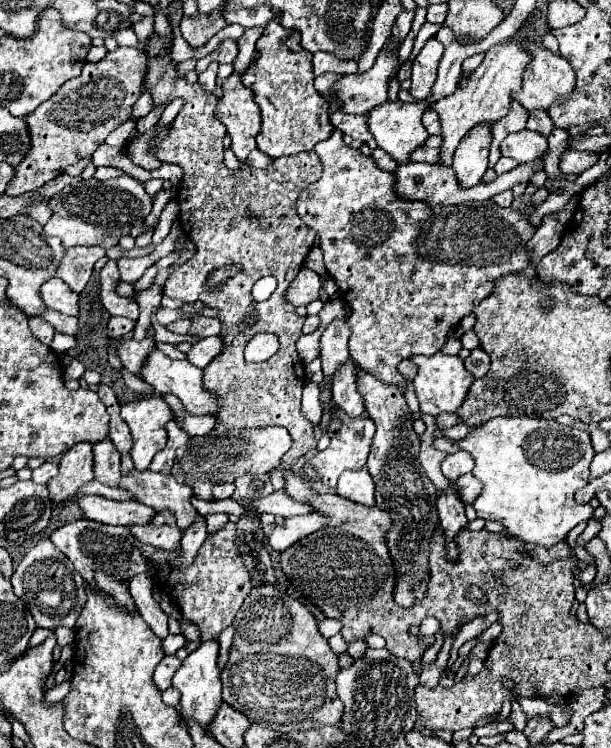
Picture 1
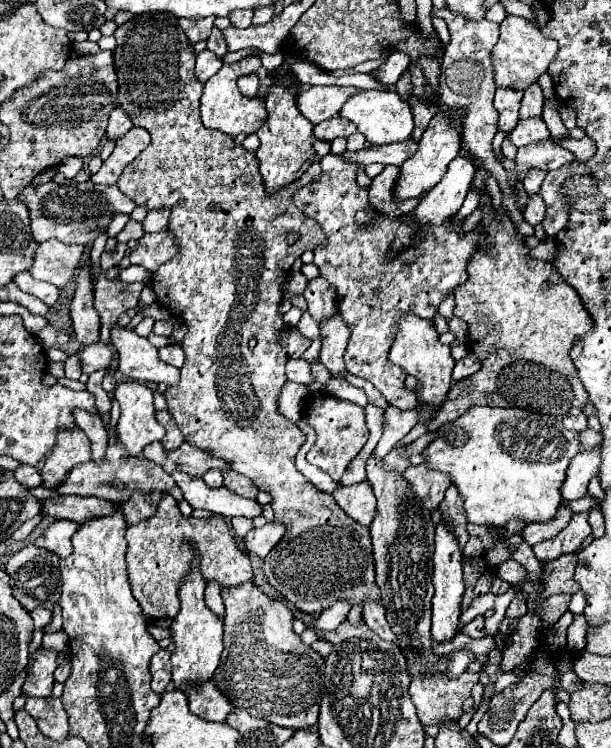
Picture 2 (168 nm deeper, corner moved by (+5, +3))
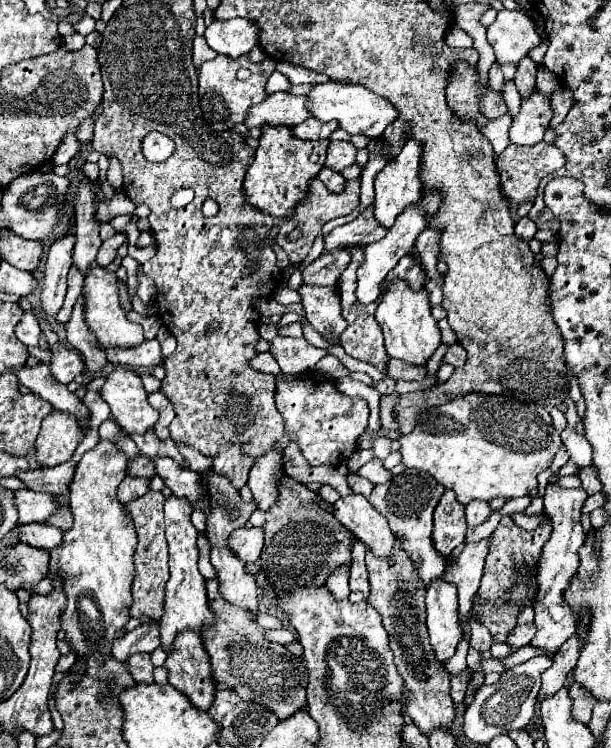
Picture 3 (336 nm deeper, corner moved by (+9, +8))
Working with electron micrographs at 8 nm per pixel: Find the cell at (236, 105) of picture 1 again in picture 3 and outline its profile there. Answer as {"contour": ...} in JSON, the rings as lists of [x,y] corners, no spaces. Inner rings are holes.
{"contour":[[[218,55],[212,61],[206,61],[198,67],[198,95],[204,119],[210,123],[214,131],[228,131],[242,123],[244,115],[248,115],[248,107],[262,103],[266,99],[266,81],[272,75],[276,61],[264,59],[262,63],[252,63],[248,55],[240,55],[238,59],[228,59],[226,55]]]}

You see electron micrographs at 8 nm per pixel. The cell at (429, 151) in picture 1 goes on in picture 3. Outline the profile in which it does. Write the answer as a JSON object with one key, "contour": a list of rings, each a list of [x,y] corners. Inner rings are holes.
{"contour":[[[332,141],[326,149],[326,167],[330,167],[332,171],[342,171],[348,165],[354,163],[356,157],[356,147],[350,141]]]}

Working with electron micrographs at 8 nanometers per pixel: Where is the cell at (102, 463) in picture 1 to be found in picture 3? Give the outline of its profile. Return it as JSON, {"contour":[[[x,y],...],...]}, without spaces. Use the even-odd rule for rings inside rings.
{"contour":[[[38,363],[34,367],[24,365],[20,371],[16,371],[16,377],[22,385],[26,385],[32,393],[40,395],[44,401],[48,401],[54,409],[62,409],[72,413],[74,417],[90,417],[90,411],[84,407],[84,403],[68,391],[66,385],[60,385],[52,379],[50,369],[46,363]]]}

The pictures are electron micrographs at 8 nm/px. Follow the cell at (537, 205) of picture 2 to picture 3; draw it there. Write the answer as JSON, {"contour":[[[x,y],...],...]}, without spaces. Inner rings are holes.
{"contour":[[[524,217],[524,219],[520,219],[520,221],[516,223],[514,233],[516,233],[516,237],[520,237],[520,239],[524,239],[524,241],[532,241],[534,235],[536,235],[536,225],[534,225],[534,221],[530,221],[528,217]]]}

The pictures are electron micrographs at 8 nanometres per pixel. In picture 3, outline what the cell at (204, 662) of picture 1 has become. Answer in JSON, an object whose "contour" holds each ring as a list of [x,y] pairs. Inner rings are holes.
{"contour":[[[176,495],[166,499],[164,505],[166,519],[166,541],[168,541],[168,565],[170,565],[170,581],[166,585],[166,605],[164,617],[160,619],[160,639],[162,647],[168,651],[176,639],[176,635],[184,629],[202,631],[212,621],[212,611],[208,607],[204,577],[198,571],[198,547],[196,547],[196,529],[190,521],[192,505],[188,499],[178,499]]]}

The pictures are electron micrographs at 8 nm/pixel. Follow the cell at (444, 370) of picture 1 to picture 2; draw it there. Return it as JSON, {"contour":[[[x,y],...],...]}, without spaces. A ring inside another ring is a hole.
{"contour":[[[404,314],[400,320],[400,330],[398,336],[390,348],[388,360],[392,364],[398,364],[406,374],[412,374],[418,378],[420,388],[418,388],[418,402],[420,404],[430,404],[430,406],[442,406],[446,400],[446,394],[452,386],[452,368],[454,368],[454,358],[450,354],[450,346],[444,346],[438,340],[438,334],[434,330],[434,324],[430,320],[422,320],[414,314]]]}

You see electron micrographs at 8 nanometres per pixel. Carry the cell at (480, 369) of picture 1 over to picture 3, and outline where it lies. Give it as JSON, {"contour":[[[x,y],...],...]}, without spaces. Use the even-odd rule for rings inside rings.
{"contour":[[[458,343],[450,345],[448,351],[446,351],[446,355],[442,357],[442,361],[450,363],[452,367],[462,367],[466,363],[466,351],[464,351],[464,347],[458,345]]]}

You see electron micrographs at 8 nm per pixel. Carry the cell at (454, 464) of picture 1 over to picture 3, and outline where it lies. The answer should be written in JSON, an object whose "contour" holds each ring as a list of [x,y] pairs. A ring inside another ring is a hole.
{"contour":[[[406,469],[402,475],[396,475],[390,481],[376,485],[372,489],[372,493],[368,495],[368,501],[372,503],[372,507],[376,511],[384,513],[384,517],[388,519],[392,533],[402,539],[402,549],[406,551],[410,561],[418,565],[418,575],[426,589],[428,589],[430,581],[442,577],[444,563],[446,563],[446,559],[434,549],[432,539],[430,539],[432,513],[442,497],[442,493],[444,493],[444,487],[440,483],[436,483],[432,477],[416,479],[416,471]]]}

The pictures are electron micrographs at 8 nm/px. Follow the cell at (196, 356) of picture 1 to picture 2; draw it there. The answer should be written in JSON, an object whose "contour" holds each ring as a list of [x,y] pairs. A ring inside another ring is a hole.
{"contour":[[[172,344],[172,346],[164,346],[158,350],[160,358],[176,368],[182,368],[184,364],[184,346],[182,344]]]}

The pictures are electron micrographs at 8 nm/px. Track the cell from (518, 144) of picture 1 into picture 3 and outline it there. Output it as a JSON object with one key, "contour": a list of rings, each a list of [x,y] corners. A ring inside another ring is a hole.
{"contour":[[[538,89],[522,99],[520,113],[514,117],[510,127],[510,141],[516,145],[536,145],[542,141],[546,129],[552,119],[552,103],[550,97],[540,93]]]}

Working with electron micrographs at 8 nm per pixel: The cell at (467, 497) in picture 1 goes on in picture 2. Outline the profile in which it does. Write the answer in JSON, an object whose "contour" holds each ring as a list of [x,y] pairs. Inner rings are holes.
{"contour":[[[450,486],[446,490],[444,500],[440,502],[440,510],[442,510],[442,520],[444,524],[448,524],[448,528],[452,528],[458,536],[460,536],[460,544],[466,544],[468,540],[468,532],[466,532],[466,510],[464,510],[464,498],[460,496],[456,486]]]}

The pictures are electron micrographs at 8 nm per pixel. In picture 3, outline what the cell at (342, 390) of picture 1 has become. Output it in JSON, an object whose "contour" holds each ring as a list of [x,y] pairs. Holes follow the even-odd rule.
{"contour":[[[302,285],[298,293],[302,297],[306,319],[322,337],[328,339],[330,335],[340,335],[346,329],[344,317],[340,315],[340,293],[336,285]]]}

